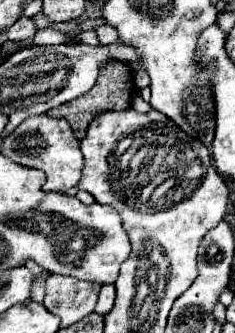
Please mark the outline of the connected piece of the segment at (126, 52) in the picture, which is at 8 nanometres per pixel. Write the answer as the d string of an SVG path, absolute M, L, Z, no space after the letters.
M113 43L113 45L105 45L109 49L109 55L117 61L123 61L123 63L129 63L133 57L137 57L137 53L133 53L131 47L127 45L121 45L121 43Z

